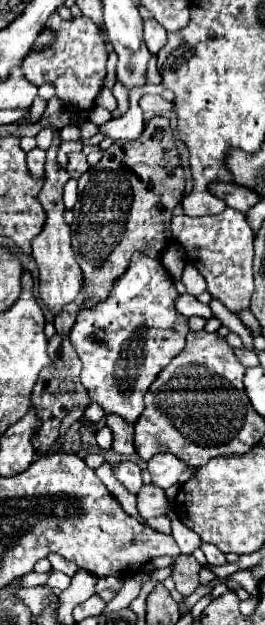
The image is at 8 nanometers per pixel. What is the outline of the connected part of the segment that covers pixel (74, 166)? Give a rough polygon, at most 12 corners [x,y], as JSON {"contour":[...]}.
{"contour":[[84,153],[70,155],[66,171],[80,179],[90,169]]}

